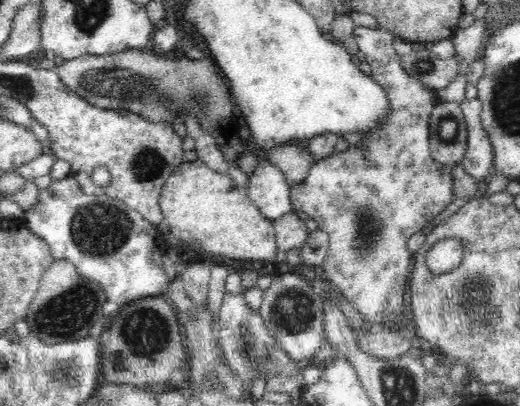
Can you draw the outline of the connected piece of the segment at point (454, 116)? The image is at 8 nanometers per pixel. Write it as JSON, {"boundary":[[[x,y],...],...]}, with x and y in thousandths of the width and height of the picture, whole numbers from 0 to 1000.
{"boundary":[[[844,254],[827,283],[827,379],[846,406],[875,411],[890,397],[900,357],[898,303],[883,254]]]}

